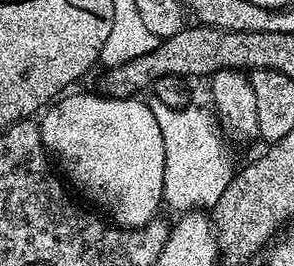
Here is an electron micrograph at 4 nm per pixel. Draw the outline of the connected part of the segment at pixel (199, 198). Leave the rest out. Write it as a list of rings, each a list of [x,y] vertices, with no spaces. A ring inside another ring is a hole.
[[[155,100],[148,102],[155,123],[163,135],[165,170],[163,171],[163,201],[176,211],[209,211],[223,196],[235,174],[225,158],[225,149],[217,135],[218,122],[214,114],[200,113],[194,107],[172,109]]]

